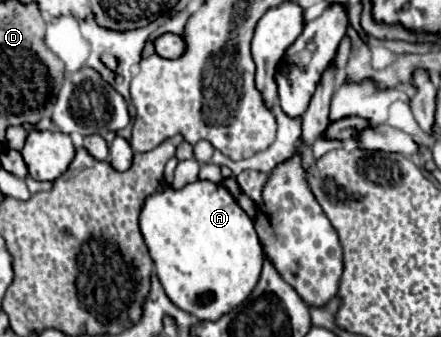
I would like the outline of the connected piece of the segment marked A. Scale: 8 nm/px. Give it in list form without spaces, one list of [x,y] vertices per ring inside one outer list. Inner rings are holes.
[[[195,181],[181,189],[167,185],[163,191],[157,191],[145,199],[139,219],[141,235],[149,247],[149,255],[155,265],[155,273],[167,293],[167,297],[185,313],[201,321],[217,321],[221,315],[227,315],[233,307],[241,305],[253,291],[259,281],[263,251],[257,239],[253,221],[239,207],[235,197],[221,183]]]

